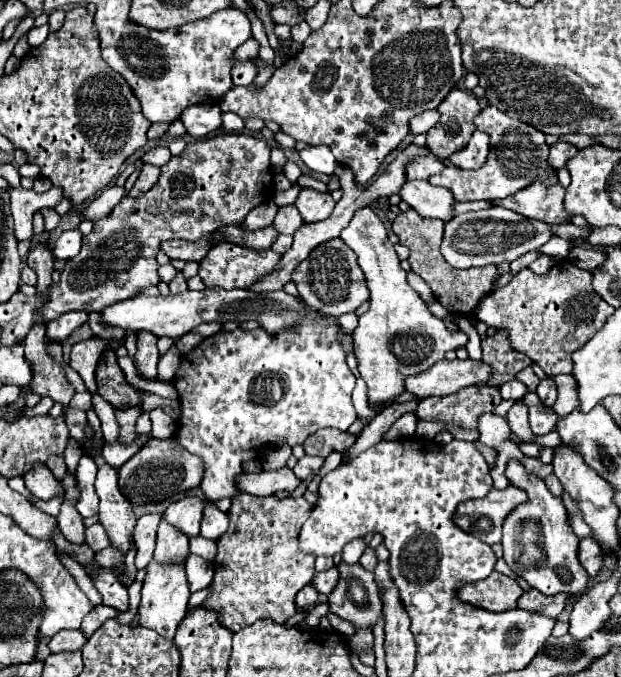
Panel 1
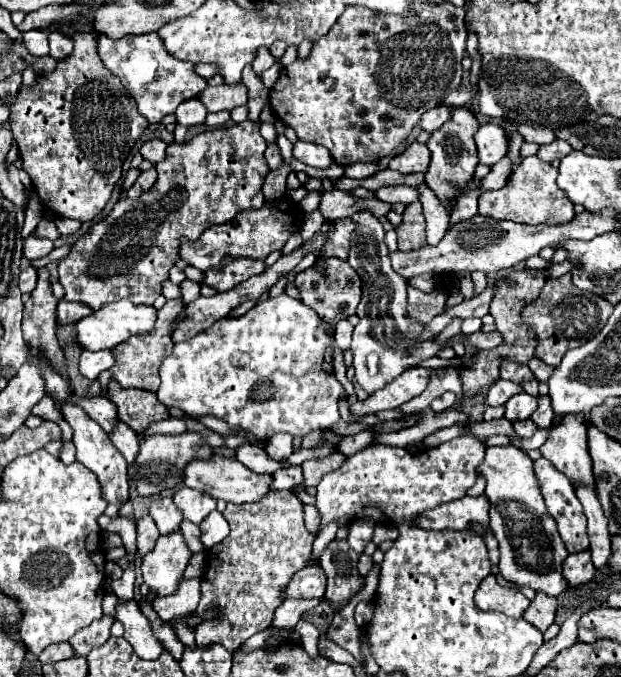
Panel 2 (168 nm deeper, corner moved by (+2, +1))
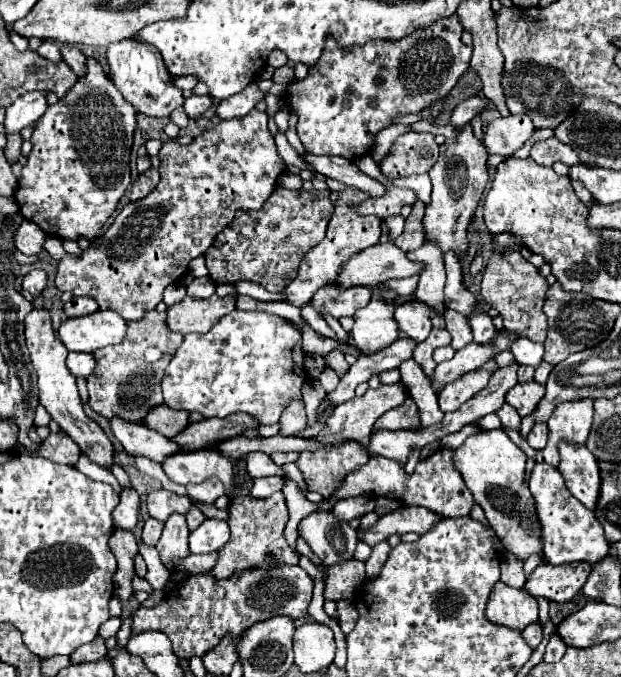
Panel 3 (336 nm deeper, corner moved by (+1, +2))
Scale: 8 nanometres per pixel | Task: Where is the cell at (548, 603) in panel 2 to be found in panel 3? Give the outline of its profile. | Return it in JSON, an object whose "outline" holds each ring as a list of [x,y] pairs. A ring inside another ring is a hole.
{"outline":[[[536,620],[534,624],[528,624],[528,626],[522,630],[522,636],[526,638],[526,642],[528,642],[532,648],[536,648],[536,646],[542,642],[542,638],[544,638],[540,620]]]}

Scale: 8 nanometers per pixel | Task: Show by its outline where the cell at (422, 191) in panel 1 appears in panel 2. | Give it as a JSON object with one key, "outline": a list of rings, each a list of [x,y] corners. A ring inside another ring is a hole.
{"outline":[[[395,185],[395,187],[381,187],[375,191],[375,197],[379,201],[385,201],[385,203],[403,203],[403,205],[409,205],[413,201],[419,199],[419,193],[417,193],[417,187],[409,187],[409,185]]]}

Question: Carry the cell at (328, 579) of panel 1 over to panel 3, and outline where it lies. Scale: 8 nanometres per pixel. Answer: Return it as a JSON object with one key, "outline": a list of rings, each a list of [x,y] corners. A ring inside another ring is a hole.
{"outline":[[[284,566],[276,570],[250,570],[230,580],[212,580],[208,574],[190,576],[180,588],[174,588],[160,604],[152,608],[138,608],[132,632],[140,630],[158,630],[164,632],[174,648],[174,654],[180,658],[202,656],[208,648],[216,646],[222,636],[228,632],[238,636],[260,620],[268,620],[278,614],[292,618],[302,618],[308,612],[312,600],[314,580],[300,566]]]}

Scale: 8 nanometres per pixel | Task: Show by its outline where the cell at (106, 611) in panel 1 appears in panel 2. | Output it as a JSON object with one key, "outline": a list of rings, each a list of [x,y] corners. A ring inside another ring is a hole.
{"outline":[[[105,615],[105,617],[101,617],[101,621],[93,621],[93,625],[81,629],[79,633],[75,633],[75,637],[69,639],[69,645],[73,647],[75,655],[87,657],[93,647],[103,645],[109,639],[109,629],[111,629],[113,621],[115,621],[113,617]]]}

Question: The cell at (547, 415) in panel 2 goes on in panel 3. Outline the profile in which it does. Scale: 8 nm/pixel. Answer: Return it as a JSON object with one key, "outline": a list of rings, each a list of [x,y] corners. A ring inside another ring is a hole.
{"outline":[[[534,424],[534,428],[528,434],[528,444],[532,448],[540,450],[540,448],[546,446],[546,440],[548,440],[548,428],[546,428],[546,424]]]}

